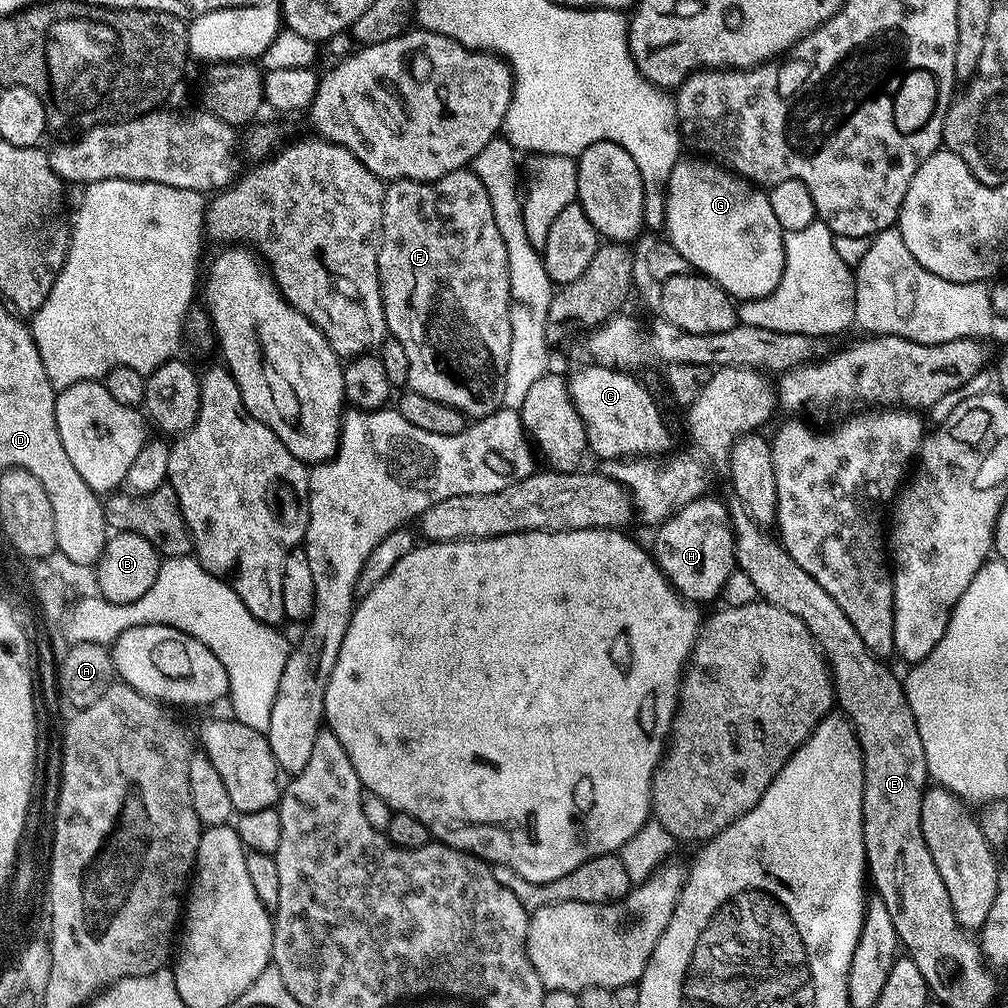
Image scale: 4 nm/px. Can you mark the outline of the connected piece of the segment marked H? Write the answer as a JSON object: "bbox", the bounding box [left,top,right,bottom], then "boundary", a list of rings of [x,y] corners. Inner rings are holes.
{"bbox":[650,494,737,606],"boundary":[[[712,494],[702,495],[694,502],[682,506],[682,510],[678,510],[669,520],[665,520],[655,532],[656,541],[650,544],[650,551],[662,574],[672,584],[672,589],[684,597],[685,601],[697,606],[705,606],[704,604],[710,603],[712,599],[715,601],[722,586],[726,586],[726,578],[730,578],[730,574],[737,568],[729,505],[715,500]]]}

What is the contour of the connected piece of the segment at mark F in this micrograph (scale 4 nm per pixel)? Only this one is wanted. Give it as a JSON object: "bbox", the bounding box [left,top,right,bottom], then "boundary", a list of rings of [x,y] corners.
{"bbox":[378,168,512,418],"boundary":[[[460,168],[456,172],[446,174],[437,180],[393,180],[384,189],[384,205],[382,206],[382,222],[380,223],[380,234],[378,237],[378,274],[380,275],[380,293],[384,303],[384,317],[388,323],[388,330],[391,335],[406,346],[406,358],[410,358],[410,374],[408,375],[407,387],[418,394],[426,394],[426,398],[434,398],[438,402],[446,402],[446,406],[454,406],[459,412],[464,413],[468,418],[479,418],[488,416],[502,405],[502,390],[506,386],[506,362],[510,362],[510,306],[512,305],[512,295],[510,294],[510,270],[506,262],[506,242],[502,240],[502,235],[498,232],[495,225],[494,210],[491,209],[490,196],[486,192],[486,187],[482,184],[479,177],[468,168]]]}

